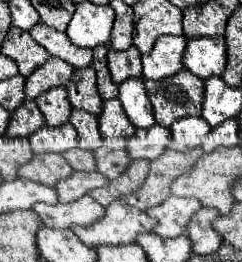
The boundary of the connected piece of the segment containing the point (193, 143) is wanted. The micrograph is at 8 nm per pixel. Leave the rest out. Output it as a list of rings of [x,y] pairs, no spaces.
[[[181,118],[171,126],[171,138],[173,150],[193,150],[197,146],[201,146],[203,138],[209,134],[211,126],[203,120],[203,118]]]

